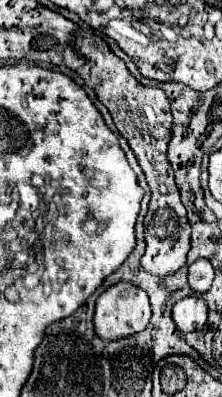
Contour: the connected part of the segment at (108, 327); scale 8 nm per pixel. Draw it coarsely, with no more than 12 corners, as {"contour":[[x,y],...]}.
{"contour":[[115,283],[95,305],[95,333],[115,341],[143,331],[149,297]]}

